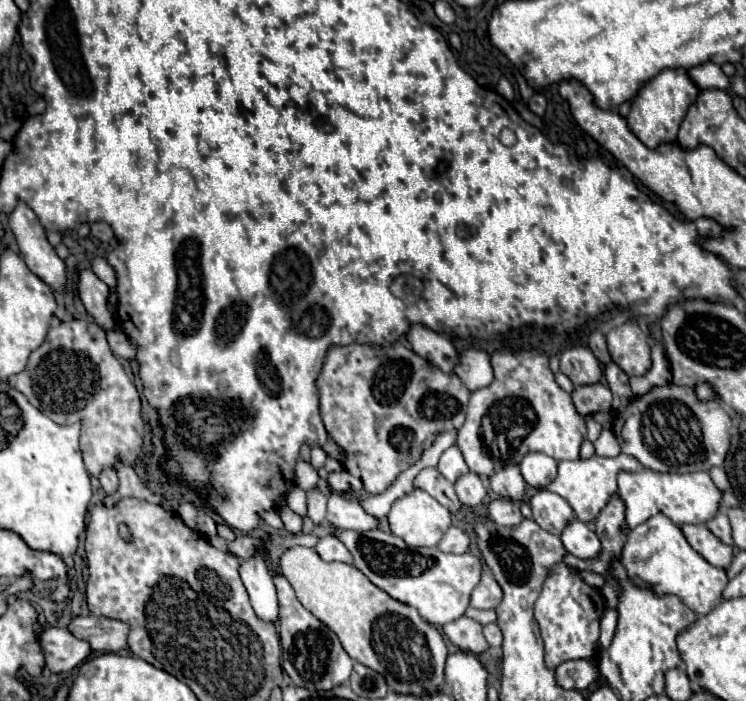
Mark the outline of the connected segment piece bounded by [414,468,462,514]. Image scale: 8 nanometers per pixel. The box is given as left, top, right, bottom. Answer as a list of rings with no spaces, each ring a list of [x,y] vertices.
[[[424,468],[424,470],[420,470],[420,474],[414,478],[414,486],[426,490],[432,498],[436,498],[450,512],[454,512],[454,514],[460,512],[462,504],[456,498],[452,482],[448,482],[436,468]]]

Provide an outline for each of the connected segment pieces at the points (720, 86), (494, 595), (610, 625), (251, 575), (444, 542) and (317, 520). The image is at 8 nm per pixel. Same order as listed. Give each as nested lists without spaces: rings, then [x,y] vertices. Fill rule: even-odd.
[[[706,62],[690,70],[690,78],[696,82],[698,88],[716,88],[716,90],[728,90],[730,88],[730,78],[722,72],[720,66]]]
[[[484,570],[480,582],[472,590],[470,606],[472,608],[496,608],[500,604],[500,600],[502,600],[502,590],[500,590],[498,582],[492,578],[492,574],[488,570]]]
[[[608,608],[604,612],[602,622],[600,622],[600,650],[604,650],[606,646],[610,646],[612,636],[614,636],[614,630],[616,630],[616,620],[618,620],[616,610],[614,608]]]
[[[256,552],[248,560],[240,560],[240,578],[248,590],[254,612],[266,622],[276,622],[278,620],[276,588],[262,552]]]
[[[450,526],[444,534],[444,538],[440,540],[438,550],[452,552],[452,554],[464,554],[464,552],[468,552],[468,546],[470,546],[470,536],[462,528]]]
[[[312,488],[306,492],[306,502],[308,502],[310,520],[314,524],[324,524],[326,522],[326,496],[318,488]]]

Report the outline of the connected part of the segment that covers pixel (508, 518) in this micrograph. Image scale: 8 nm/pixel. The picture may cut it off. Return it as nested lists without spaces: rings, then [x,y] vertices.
[[[494,498],[488,504],[488,510],[490,510],[490,518],[500,526],[514,526],[522,520],[520,504],[512,502],[510,498]]]

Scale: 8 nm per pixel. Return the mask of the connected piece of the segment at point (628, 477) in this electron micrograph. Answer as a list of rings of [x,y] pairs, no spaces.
[[[648,468],[636,472],[618,474],[618,494],[626,504],[626,524],[624,530],[646,522],[650,516],[662,512],[674,524],[704,524],[718,512],[722,492],[714,486],[708,472],[688,472],[688,474],[660,474]]]

